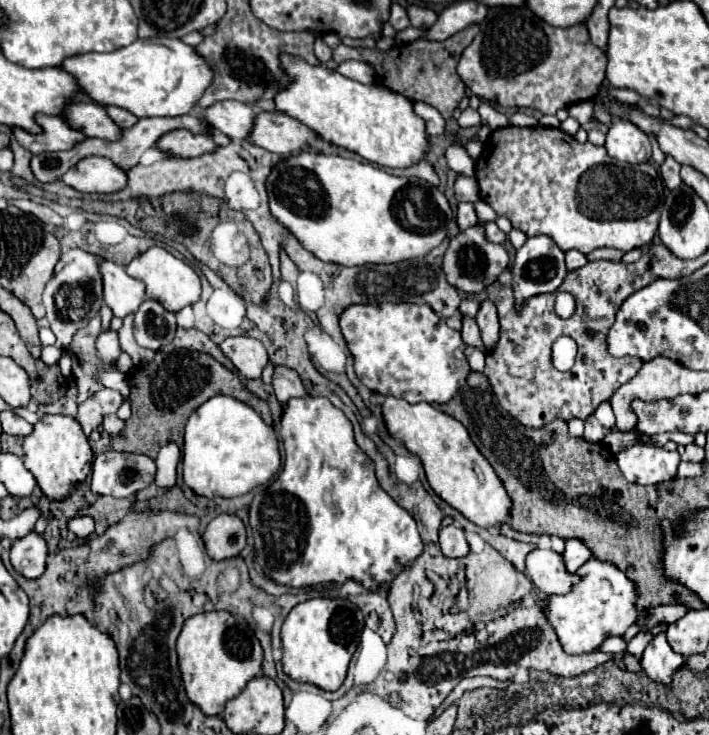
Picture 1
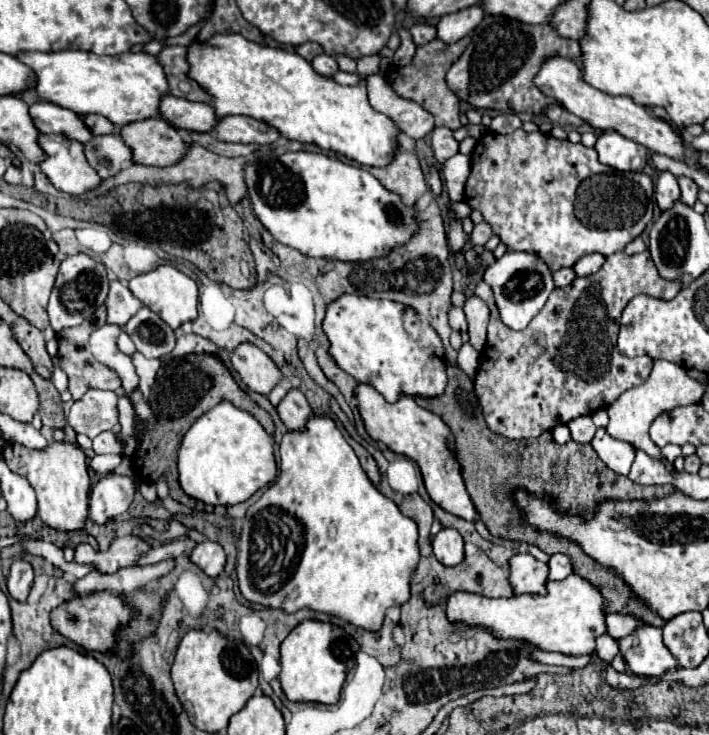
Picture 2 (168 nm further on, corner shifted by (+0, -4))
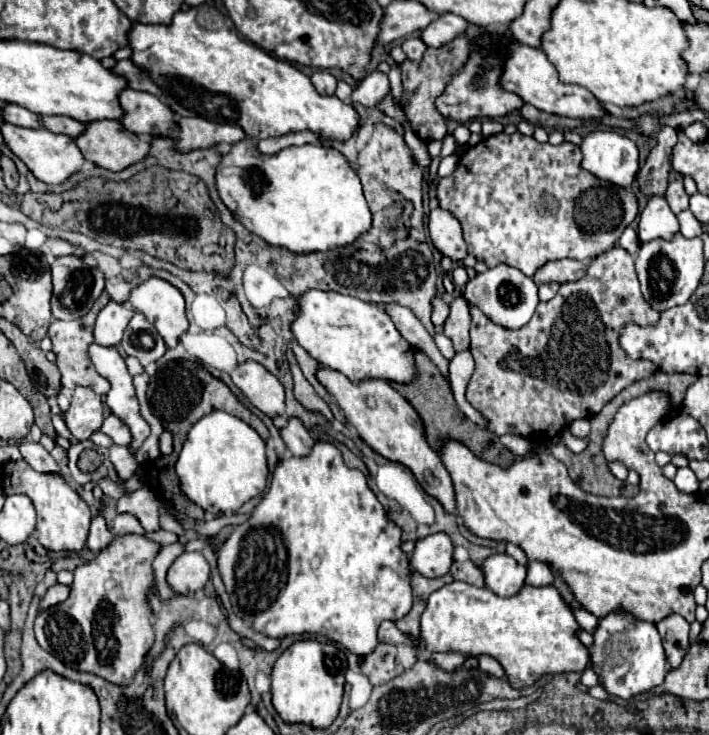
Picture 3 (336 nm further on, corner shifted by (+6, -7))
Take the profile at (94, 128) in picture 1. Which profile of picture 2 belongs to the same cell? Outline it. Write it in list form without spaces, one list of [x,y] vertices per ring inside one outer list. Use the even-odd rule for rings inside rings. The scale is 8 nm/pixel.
[[[35,102],[29,106],[29,116],[37,130],[45,134],[65,134],[77,142],[87,142],[91,138],[91,132],[79,124],[79,116],[71,110],[59,108],[51,102]]]

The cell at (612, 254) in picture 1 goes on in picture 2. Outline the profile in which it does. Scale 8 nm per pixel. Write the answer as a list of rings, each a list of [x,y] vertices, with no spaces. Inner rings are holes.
[[[587,254],[587,256],[579,258],[579,260],[573,264],[573,270],[575,270],[577,276],[591,276],[591,274],[595,274],[595,272],[601,268],[603,260],[605,260],[605,258],[603,258],[601,254]]]

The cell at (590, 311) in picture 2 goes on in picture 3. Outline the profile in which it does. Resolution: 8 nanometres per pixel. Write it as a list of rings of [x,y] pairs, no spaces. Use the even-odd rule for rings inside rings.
[[[613,247],[595,257],[583,279],[563,283],[553,299],[539,303],[533,319],[521,329],[509,331],[495,325],[479,307],[473,305],[471,317],[471,353],[475,357],[475,371],[467,385],[467,401],[487,419],[487,429],[495,435],[511,433],[525,437],[531,443],[551,441],[571,421],[591,419],[625,387],[647,379],[657,371],[653,363],[645,359],[635,361],[619,347],[619,329],[625,323],[635,321],[639,325],[653,325],[659,319],[659,311],[653,311],[641,295],[635,259],[621,247]]]

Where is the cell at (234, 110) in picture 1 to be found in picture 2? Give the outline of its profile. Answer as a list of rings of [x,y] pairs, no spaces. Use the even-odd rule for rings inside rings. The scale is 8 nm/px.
[[[165,96],[159,104],[159,118],[169,122],[177,130],[189,132],[211,132],[217,116],[205,102],[189,102],[175,96]]]

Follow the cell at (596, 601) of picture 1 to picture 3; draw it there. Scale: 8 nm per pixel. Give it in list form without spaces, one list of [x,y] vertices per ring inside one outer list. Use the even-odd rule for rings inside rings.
[[[449,583],[435,591],[425,607],[425,613],[421,615],[421,637],[413,639],[399,629],[395,629],[393,621],[385,621],[379,627],[379,641],[385,643],[409,643],[417,649],[427,651],[463,651],[469,655],[481,655],[487,653],[495,657],[503,667],[505,675],[509,677],[513,687],[525,687],[531,685],[535,679],[539,679],[545,673],[565,673],[565,671],[583,671],[589,663],[589,649],[581,645],[579,641],[579,623],[571,611],[571,607],[565,603],[561,593],[555,589],[555,585],[549,587],[531,587],[525,585],[515,597],[499,597],[489,589],[479,589],[469,583]]]

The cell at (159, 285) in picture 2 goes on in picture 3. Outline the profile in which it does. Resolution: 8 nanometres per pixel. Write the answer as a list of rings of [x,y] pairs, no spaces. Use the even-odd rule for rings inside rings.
[[[153,275],[137,285],[129,295],[129,303],[155,325],[167,347],[175,347],[189,327],[181,291],[161,277]]]

